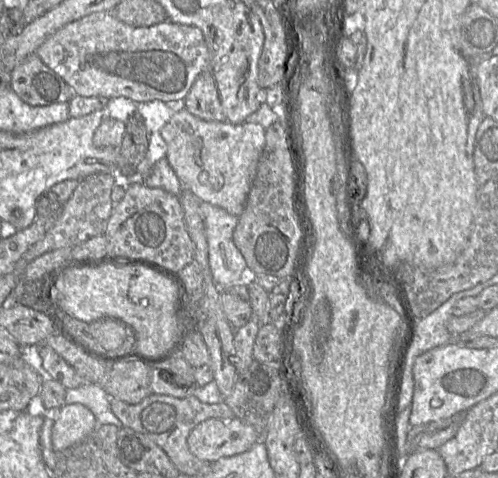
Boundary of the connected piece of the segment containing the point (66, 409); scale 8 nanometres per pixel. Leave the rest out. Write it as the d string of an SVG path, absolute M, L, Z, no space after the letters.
M65 404L60 409L52 428L55 452L74 445L98 427L94 414L82 404Z

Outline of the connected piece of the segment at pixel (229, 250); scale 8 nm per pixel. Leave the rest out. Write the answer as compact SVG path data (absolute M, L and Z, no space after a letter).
M199 201L208 244L208 262L215 284L232 287L238 284L246 262L233 242L238 218L226 210Z

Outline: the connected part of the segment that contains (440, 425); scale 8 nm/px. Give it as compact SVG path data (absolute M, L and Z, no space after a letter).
M460 411L442 420L410 427L406 439L407 454L438 449L456 435L466 414L467 411Z

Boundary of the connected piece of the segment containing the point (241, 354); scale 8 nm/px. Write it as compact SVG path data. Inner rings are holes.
M252 314L243 327L234 329L233 354L230 361L237 373L244 373L254 361L253 346L259 330L258 317Z

